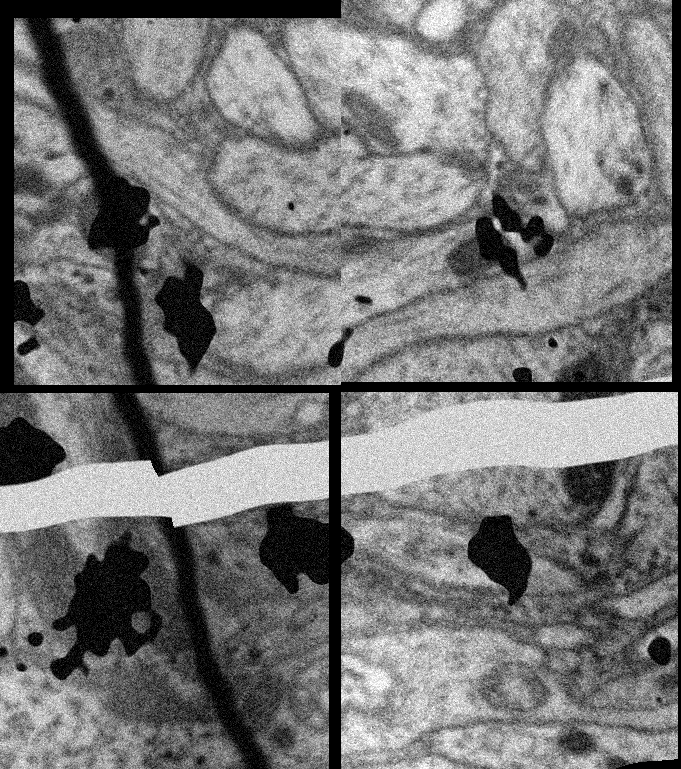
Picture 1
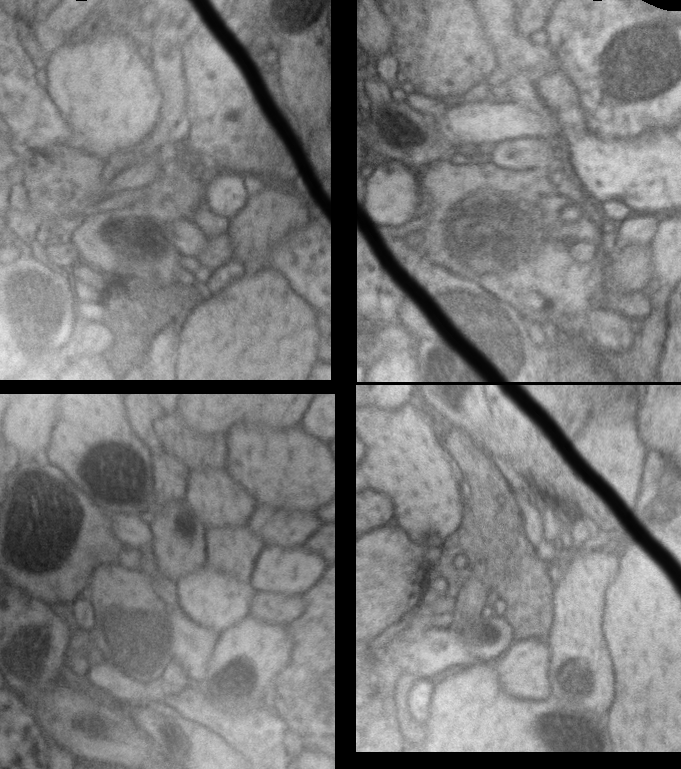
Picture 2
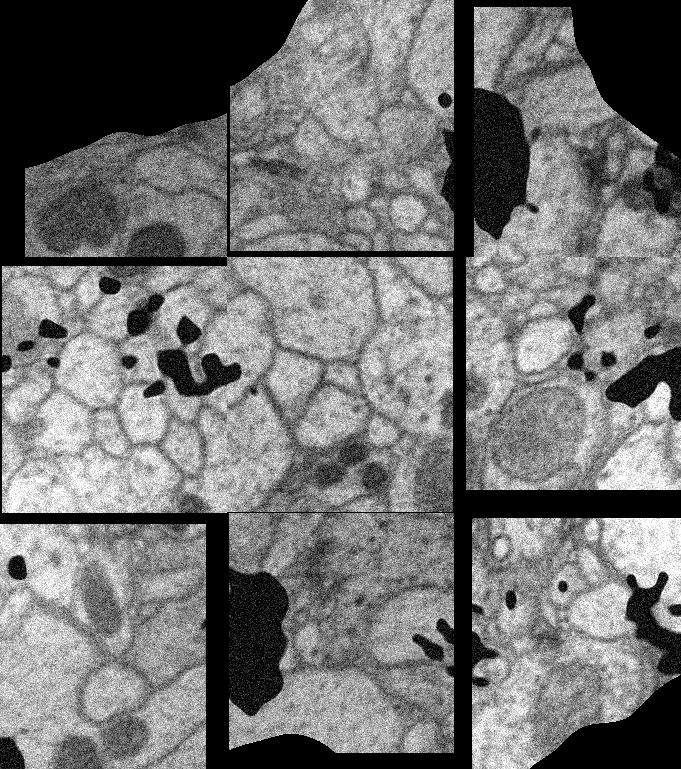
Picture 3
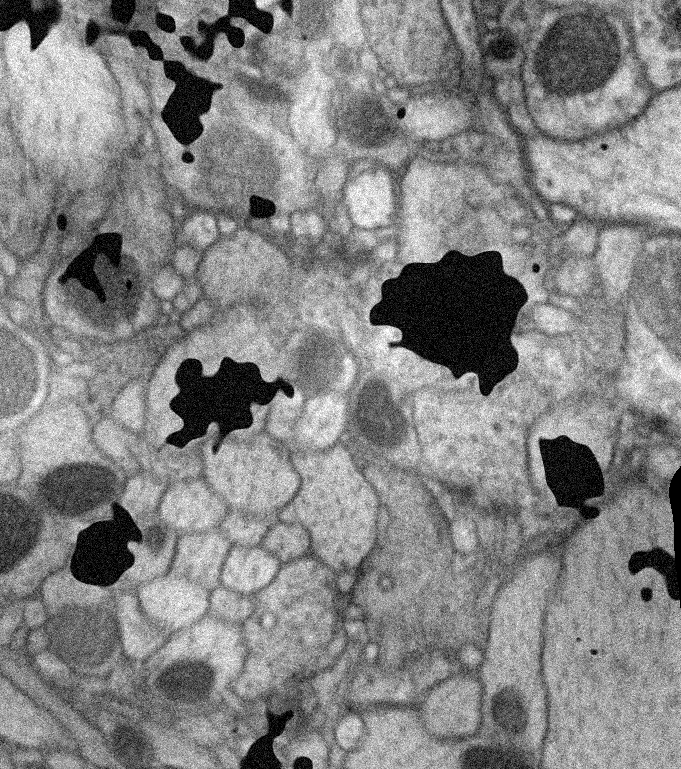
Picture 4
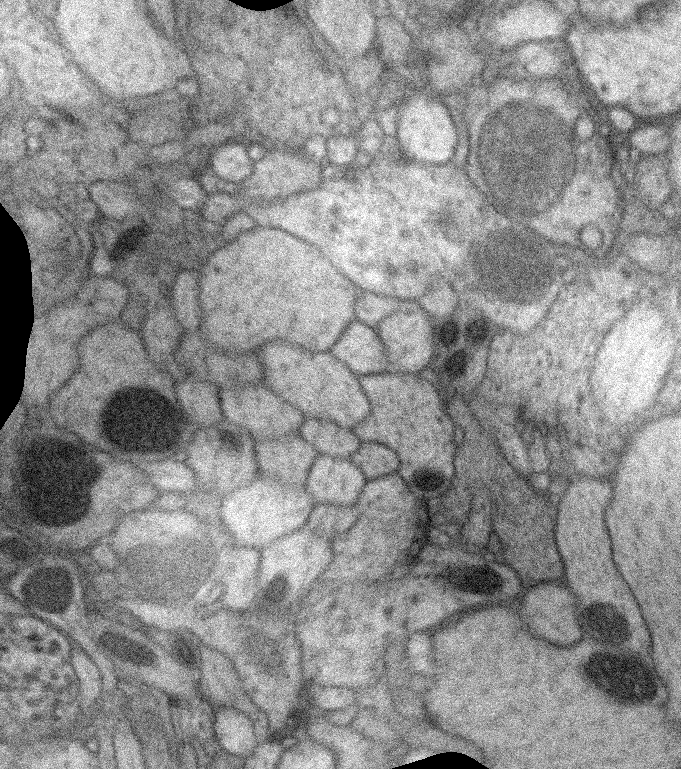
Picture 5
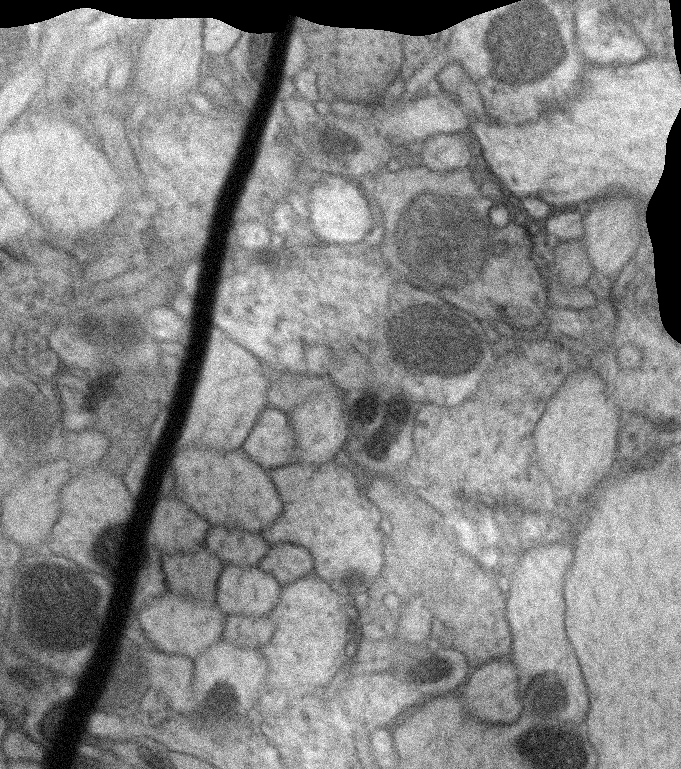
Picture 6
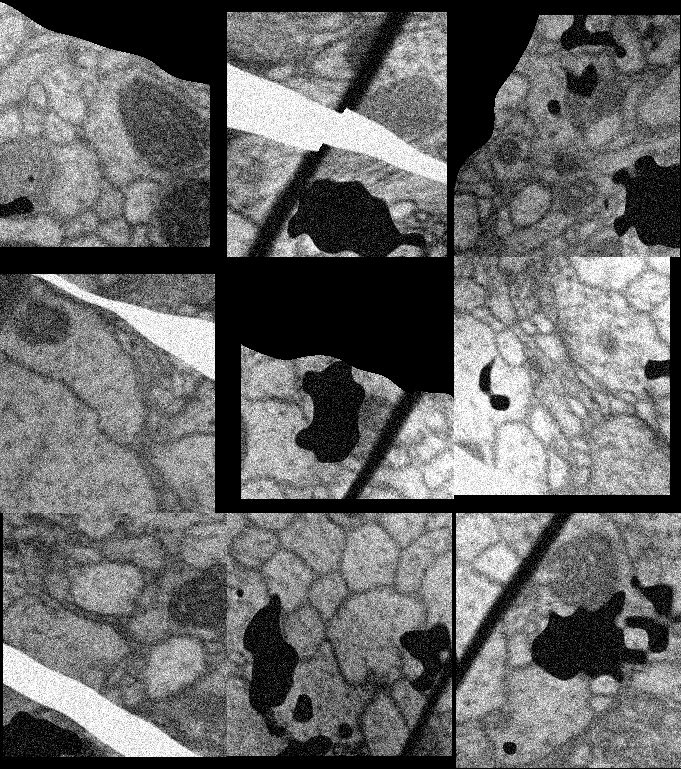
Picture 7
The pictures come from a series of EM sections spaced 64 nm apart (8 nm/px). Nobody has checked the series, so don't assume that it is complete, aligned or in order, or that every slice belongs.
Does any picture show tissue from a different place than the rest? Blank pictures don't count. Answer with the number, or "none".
1

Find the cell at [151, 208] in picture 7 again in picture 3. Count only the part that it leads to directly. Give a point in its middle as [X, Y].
[88, 291]

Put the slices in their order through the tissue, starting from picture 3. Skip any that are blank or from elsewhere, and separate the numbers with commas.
3, 5, 6, 2, 4, 7

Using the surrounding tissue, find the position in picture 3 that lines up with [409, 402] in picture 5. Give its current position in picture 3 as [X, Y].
[259, 448]

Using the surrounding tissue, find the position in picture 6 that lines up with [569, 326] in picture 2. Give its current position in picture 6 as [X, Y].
[521, 323]

